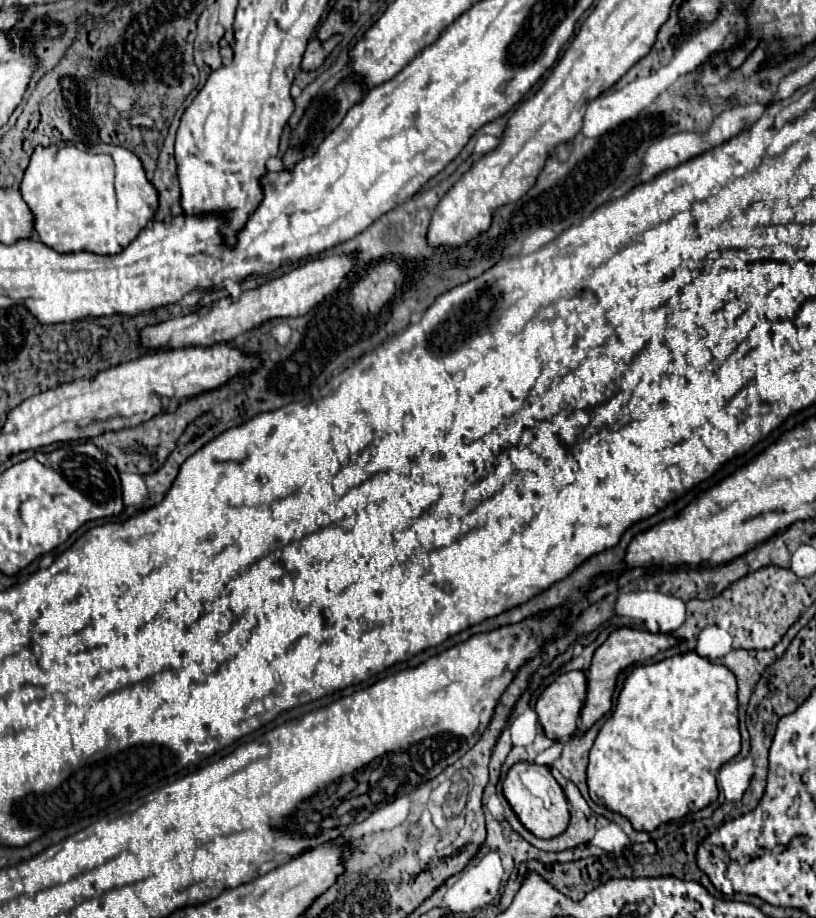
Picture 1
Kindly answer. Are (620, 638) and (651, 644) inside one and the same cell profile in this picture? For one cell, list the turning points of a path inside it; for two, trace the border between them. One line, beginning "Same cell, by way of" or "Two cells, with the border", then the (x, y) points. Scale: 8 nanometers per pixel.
Same cell, by way of (640, 638)

